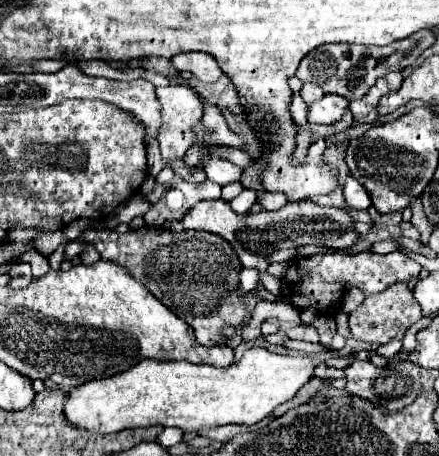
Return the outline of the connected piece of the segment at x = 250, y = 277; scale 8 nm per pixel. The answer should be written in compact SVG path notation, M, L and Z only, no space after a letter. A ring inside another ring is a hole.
M243 269L243 275L241 275L241 289L243 291L249 291L257 285L259 281L259 269Z

